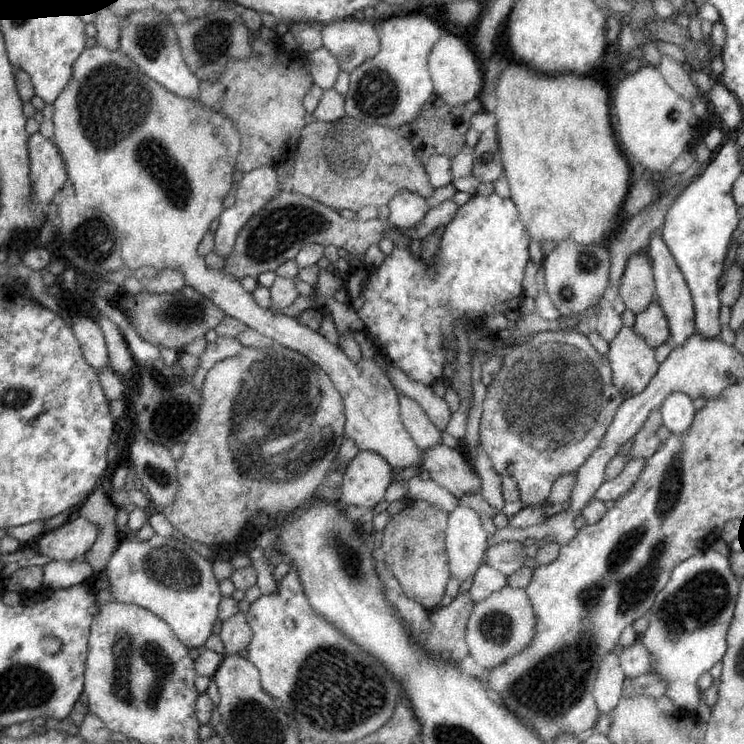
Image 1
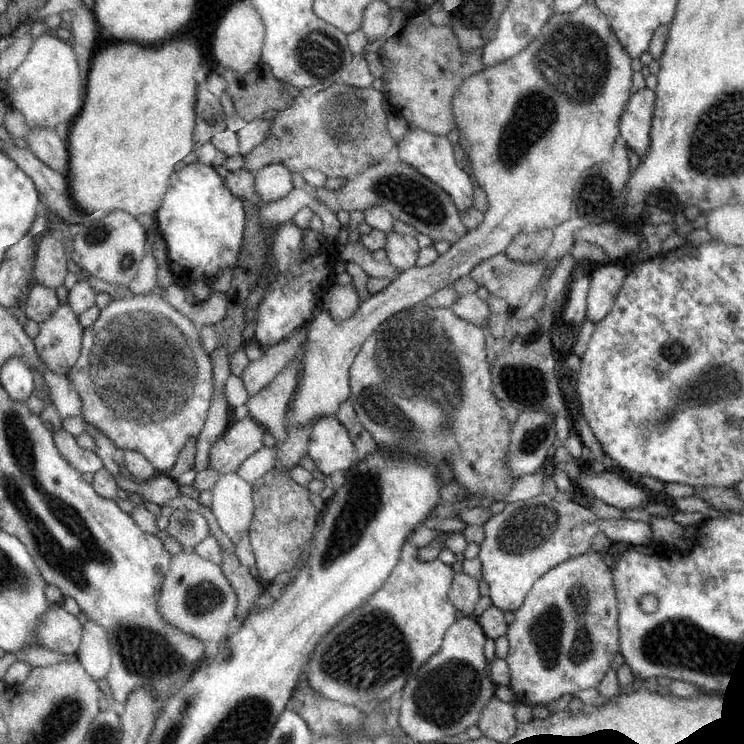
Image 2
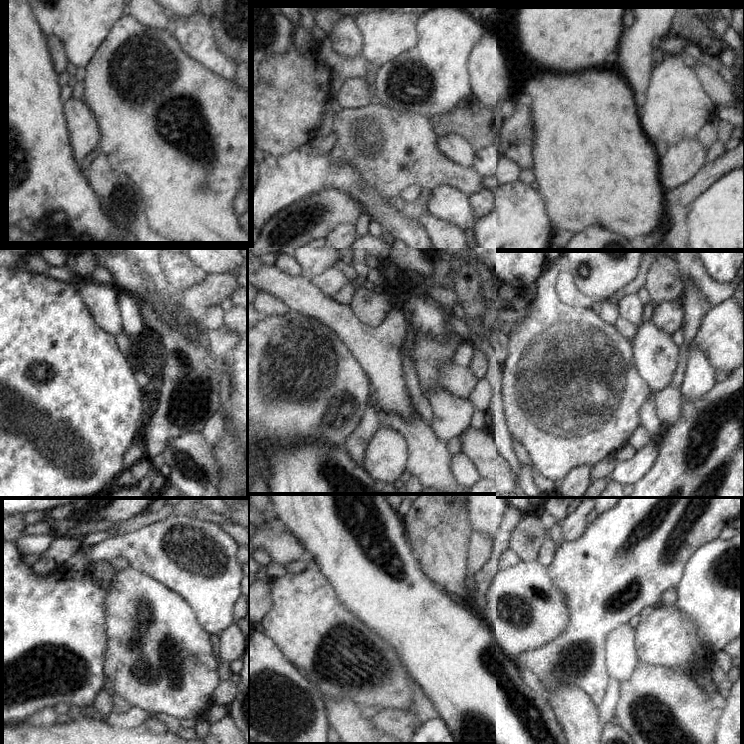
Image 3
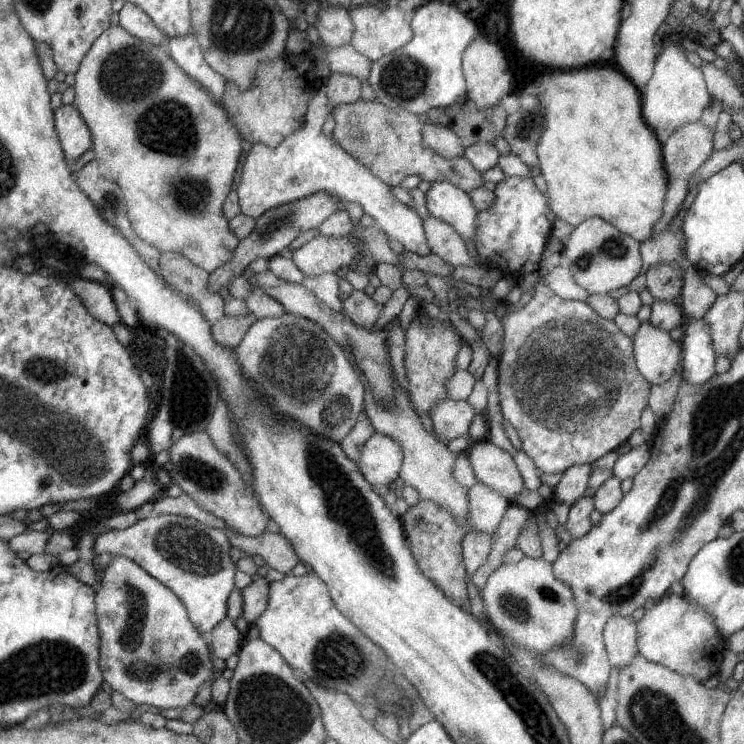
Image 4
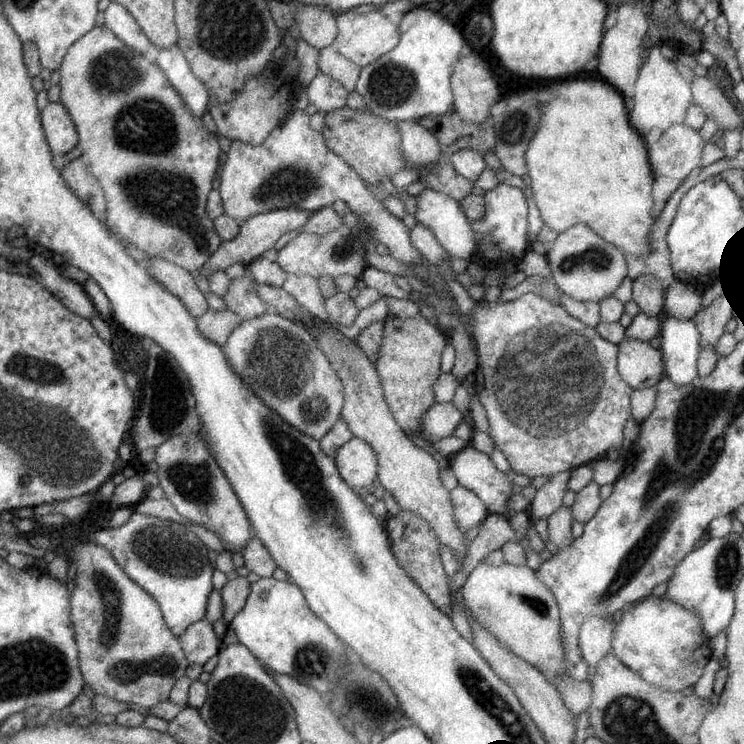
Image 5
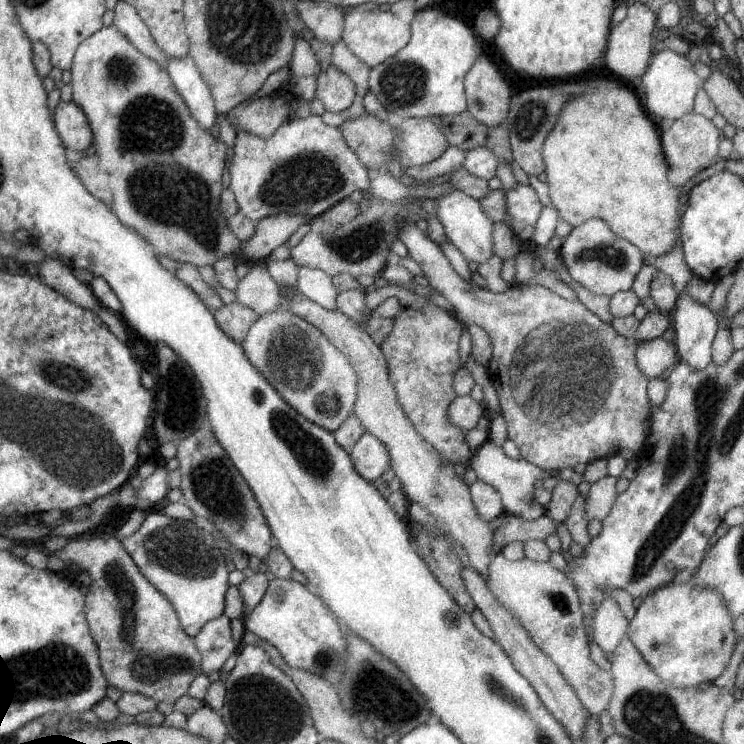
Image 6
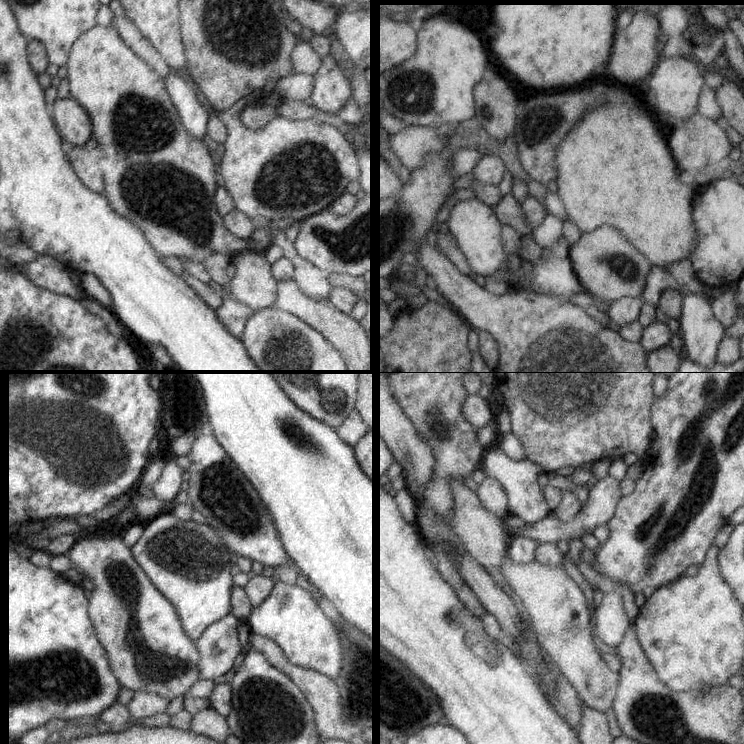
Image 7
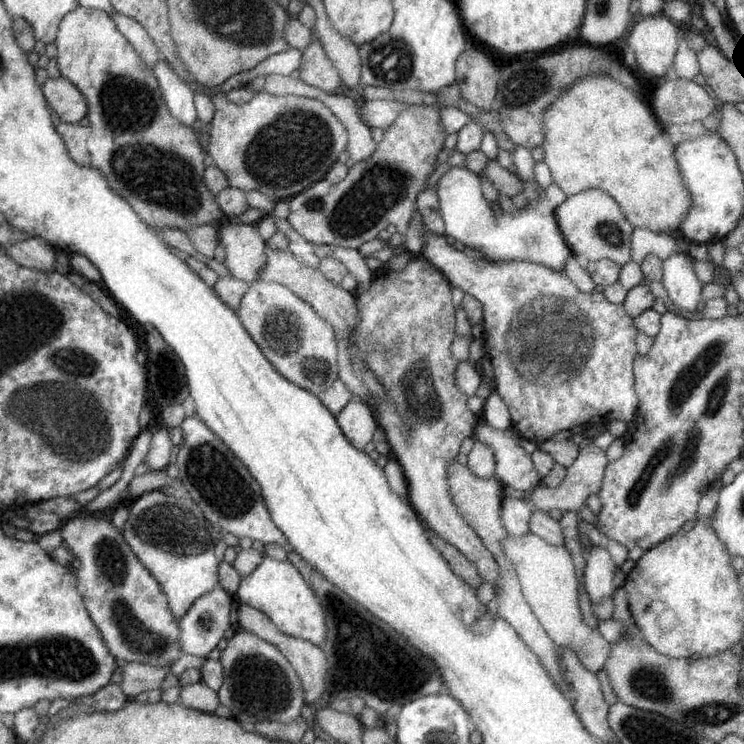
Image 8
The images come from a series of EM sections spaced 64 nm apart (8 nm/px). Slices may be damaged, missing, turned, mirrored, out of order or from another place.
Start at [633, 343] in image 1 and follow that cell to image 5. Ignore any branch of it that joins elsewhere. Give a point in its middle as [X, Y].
[641, 365]

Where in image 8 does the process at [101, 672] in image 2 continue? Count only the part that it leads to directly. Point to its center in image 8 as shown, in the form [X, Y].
[599, 574]

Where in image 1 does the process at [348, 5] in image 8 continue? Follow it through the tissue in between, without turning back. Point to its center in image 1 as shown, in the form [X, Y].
[353, 42]

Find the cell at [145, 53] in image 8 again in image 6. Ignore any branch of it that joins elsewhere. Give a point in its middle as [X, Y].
[127, 19]

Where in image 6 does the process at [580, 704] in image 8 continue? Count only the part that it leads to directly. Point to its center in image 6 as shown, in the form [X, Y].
[593, 741]

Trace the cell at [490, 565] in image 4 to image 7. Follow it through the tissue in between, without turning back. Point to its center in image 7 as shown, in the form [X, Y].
[602, 501]

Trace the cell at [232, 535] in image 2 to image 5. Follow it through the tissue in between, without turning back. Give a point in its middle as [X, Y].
[469, 511]

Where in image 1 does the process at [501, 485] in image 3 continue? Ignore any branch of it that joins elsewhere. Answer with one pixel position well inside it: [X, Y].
[160, 164]

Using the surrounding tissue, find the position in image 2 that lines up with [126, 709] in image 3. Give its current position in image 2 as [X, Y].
[602, 687]

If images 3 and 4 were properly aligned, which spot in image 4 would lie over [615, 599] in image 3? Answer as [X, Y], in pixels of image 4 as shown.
[619, 596]

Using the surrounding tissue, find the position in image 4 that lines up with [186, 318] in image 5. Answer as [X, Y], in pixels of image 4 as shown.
[202, 317]

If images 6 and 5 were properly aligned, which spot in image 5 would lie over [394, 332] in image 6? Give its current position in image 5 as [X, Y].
[378, 336]

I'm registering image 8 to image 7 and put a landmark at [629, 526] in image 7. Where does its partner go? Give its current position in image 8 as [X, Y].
[619, 492]

